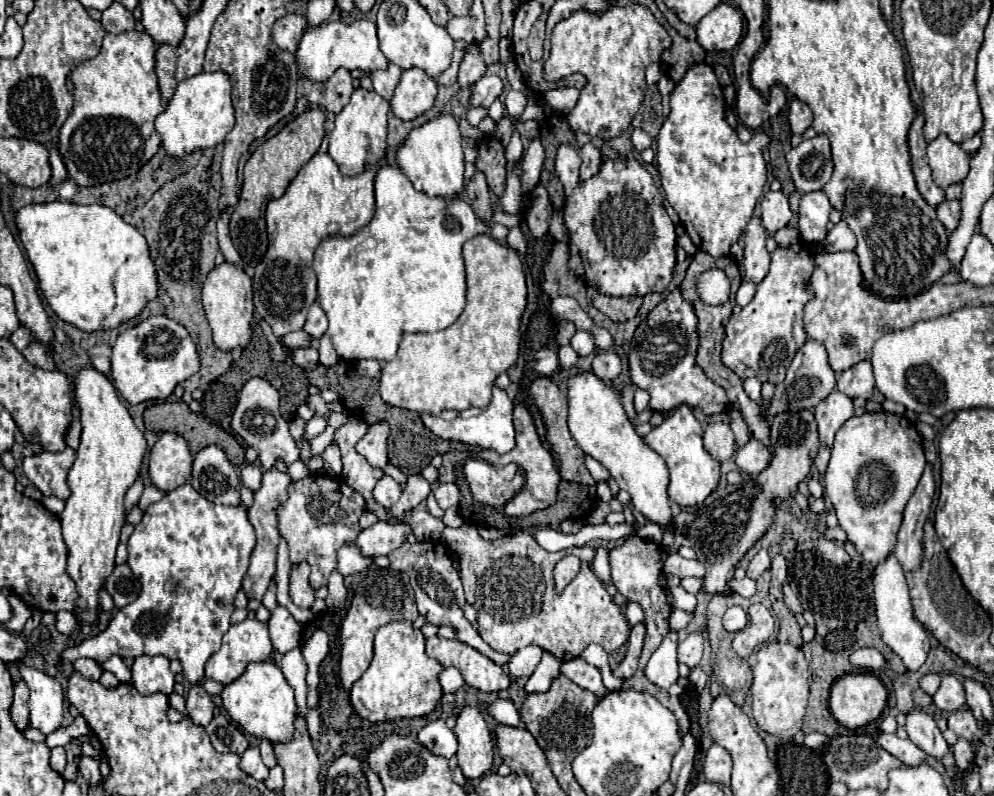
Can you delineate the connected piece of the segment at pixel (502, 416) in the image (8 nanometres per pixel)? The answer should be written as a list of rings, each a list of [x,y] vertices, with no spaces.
[[[494,386],[492,402],[482,410],[480,416],[474,416],[474,418],[456,418],[452,422],[446,422],[440,416],[422,414],[422,422],[424,422],[424,426],[428,430],[432,430],[436,436],[440,436],[444,440],[458,440],[458,442],[464,442],[464,444],[470,444],[470,446],[480,446],[480,448],[488,448],[488,450],[496,450],[500,454],[506,454],[506,452],[510,452],[514,448],[512,408],[514,408],[514,404],[506,396],[506,392]]]

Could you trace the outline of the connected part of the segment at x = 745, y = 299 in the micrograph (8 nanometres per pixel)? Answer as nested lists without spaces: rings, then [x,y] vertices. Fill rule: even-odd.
[[[742,282],[742,286],[738,288],[738,294],[736,294],[736,302],[738,306],[746,306],[756,294],[756,284],[752,282]]]

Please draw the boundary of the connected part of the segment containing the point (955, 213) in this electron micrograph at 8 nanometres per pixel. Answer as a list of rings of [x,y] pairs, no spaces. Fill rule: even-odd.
[[[958,200],[942,202],[938,206],[938,218],[946,226],[948,232],[954,232],[958,228],[958,224],[960,224],[960,202]]]

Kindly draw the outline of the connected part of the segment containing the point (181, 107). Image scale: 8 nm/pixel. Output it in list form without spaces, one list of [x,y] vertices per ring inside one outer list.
[[[200,72],[188,80],[182,80],[166,110],[156,118],[156,132],[162,138],[162,148],[166,154],[172,158],[184,158],[194,150],[222,144],[234,126],[230,92],[232,84],[224,72]]]

